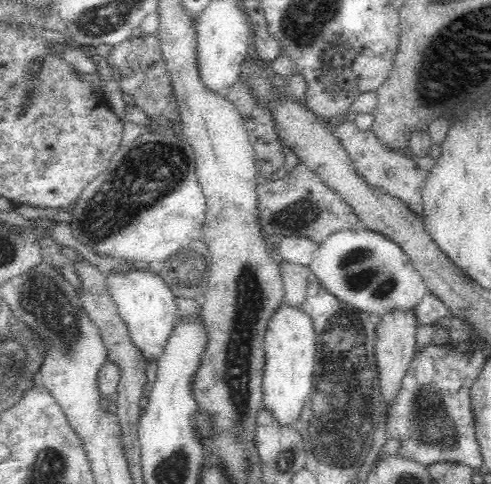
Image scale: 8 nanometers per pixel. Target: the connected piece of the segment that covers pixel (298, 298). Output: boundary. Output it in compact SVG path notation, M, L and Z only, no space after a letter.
M283 261L279 265L283 278L284 300L290 307L302 307L306 300L308 280L311 276L309 267Z

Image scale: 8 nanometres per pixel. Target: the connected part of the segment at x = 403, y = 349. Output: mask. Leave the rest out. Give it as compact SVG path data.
M395 310L386 313L379 321L376 332L375 353L381 386L381 400L386 406L387 416L389 408L398 394L407 368L412 362L416 350L416 315L414 311Z

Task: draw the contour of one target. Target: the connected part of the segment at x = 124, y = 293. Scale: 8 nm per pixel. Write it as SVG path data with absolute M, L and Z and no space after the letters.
M136 263L136 268L126 274L115 273L107 275L107 287L117 306L118 314L126 323L128 334L134 346L142 353L146 364L156 362L161 358L162 351L168 342L174 323L178 319L178 307L175 294L166 283L160 279L159 273L142 272L145 266Z

